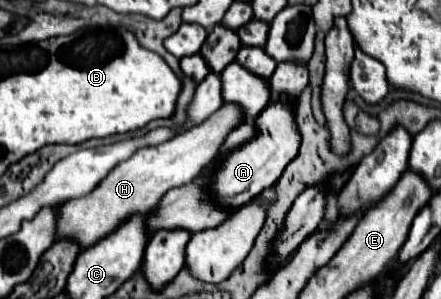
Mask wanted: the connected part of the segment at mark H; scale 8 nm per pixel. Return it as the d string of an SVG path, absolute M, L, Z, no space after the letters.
M224 103L222 109L212 113L204 123L182 131L176 135L176 139L168 139L168 143L160 143L156 147L142 147L136 151L136 155L132 155L132 159L116 165L96 185L96 189L90 191L90 195L70 199L56 209L56 241L70 235L78 239L80 249L88 249L108 233L114 233L126 219L152 211L166 191L190 183L204 167L216 161L228 133L240 127L244 121L246 119L240 105Z

